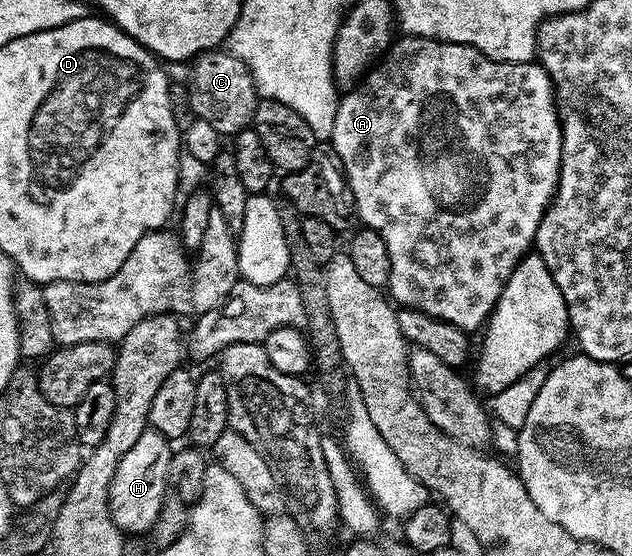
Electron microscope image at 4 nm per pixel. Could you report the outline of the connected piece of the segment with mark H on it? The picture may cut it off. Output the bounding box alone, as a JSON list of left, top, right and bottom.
[109,429,173,537]

